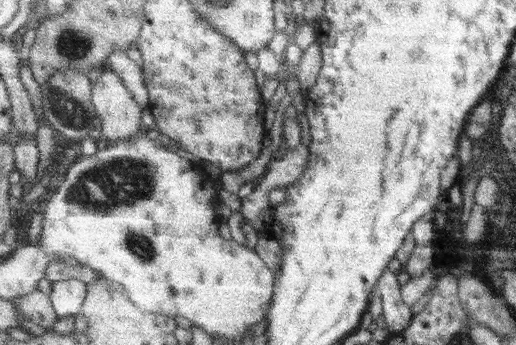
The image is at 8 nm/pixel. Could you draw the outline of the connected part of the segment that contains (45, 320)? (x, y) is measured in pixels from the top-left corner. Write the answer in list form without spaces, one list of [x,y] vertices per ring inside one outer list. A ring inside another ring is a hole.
[[[36,290],[24,297],[19,297],[16,303],[18,309],[24,310],[24,315],[30,317],[36,325],[51,327],[55,329],[60,322],[58,310],[55,308],[53,297],[44,291]]]

